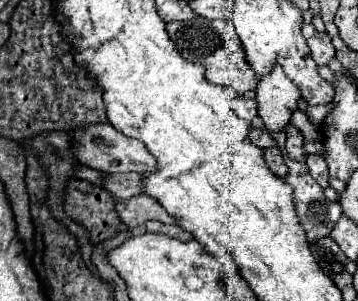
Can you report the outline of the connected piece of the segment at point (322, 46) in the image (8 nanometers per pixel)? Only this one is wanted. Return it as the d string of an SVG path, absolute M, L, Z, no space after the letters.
M319 34L319 36L311 36L307 40L309 50L313 54L313 60L317 64L327 64L333 56L335 56L335 46L331 44L331 38L327 34Z

